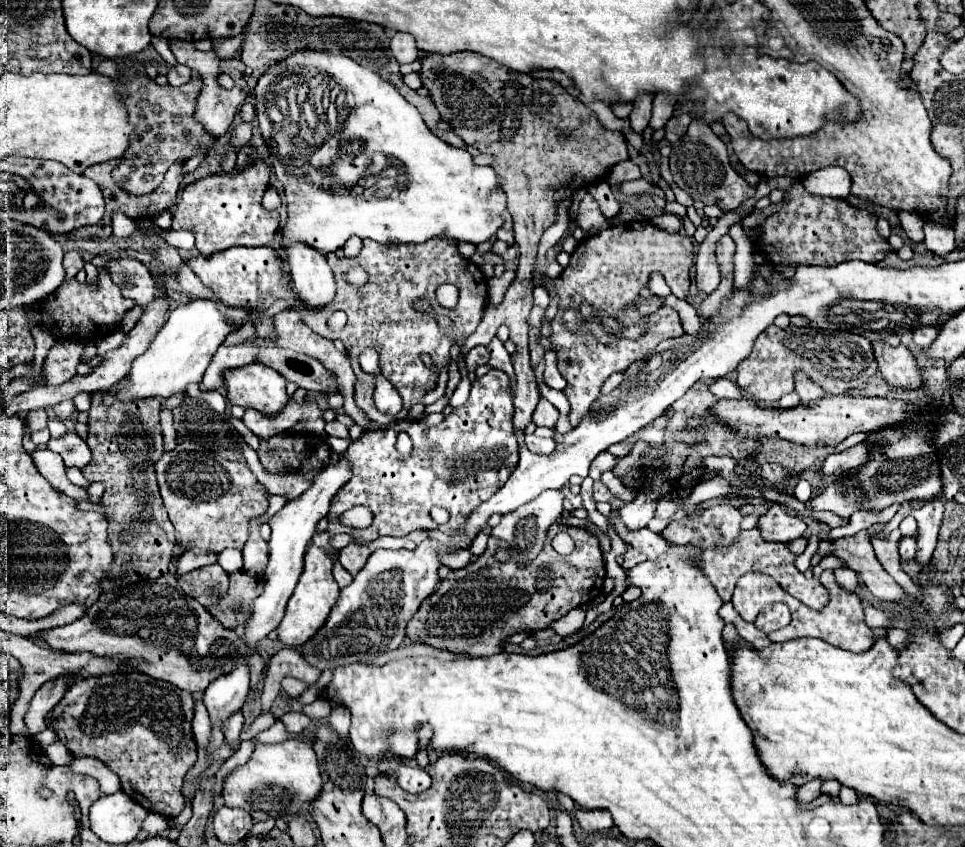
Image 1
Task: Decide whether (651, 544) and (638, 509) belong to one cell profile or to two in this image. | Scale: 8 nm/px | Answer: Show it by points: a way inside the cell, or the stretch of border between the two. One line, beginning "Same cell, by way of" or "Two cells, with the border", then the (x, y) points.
Two cells, with the border (614, 510), (615, 514), (623, 521), (626, 529), (639, 531), (646, 528)

